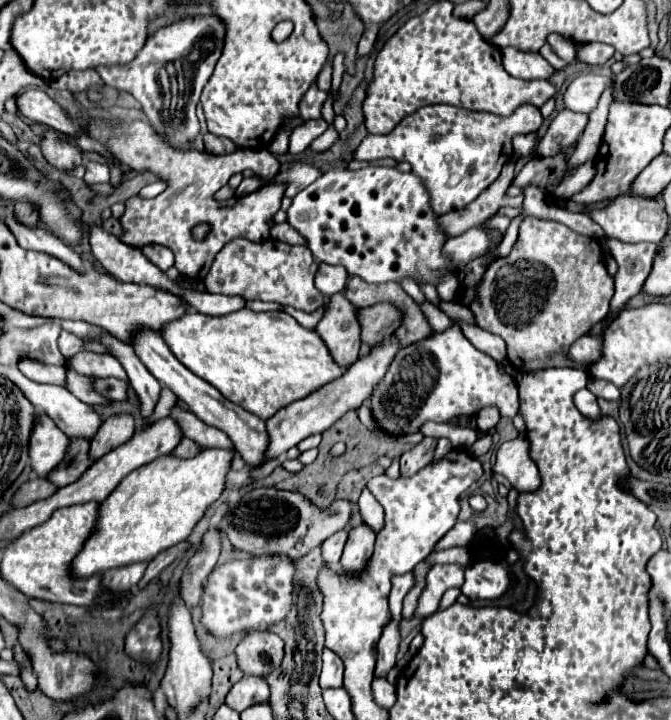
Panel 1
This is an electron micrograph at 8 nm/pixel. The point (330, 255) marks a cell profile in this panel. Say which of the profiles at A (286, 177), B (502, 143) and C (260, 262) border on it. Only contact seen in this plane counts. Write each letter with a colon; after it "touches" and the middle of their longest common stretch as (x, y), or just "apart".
A: touches (308, 184)
B: touches (427, 190)
C: touches (312, 254)

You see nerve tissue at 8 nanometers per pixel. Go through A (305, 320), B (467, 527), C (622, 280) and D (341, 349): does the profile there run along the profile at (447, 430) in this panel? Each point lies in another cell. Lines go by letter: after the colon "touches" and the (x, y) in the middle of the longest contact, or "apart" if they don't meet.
A: apart
B: apart
C: apart
D: apart

